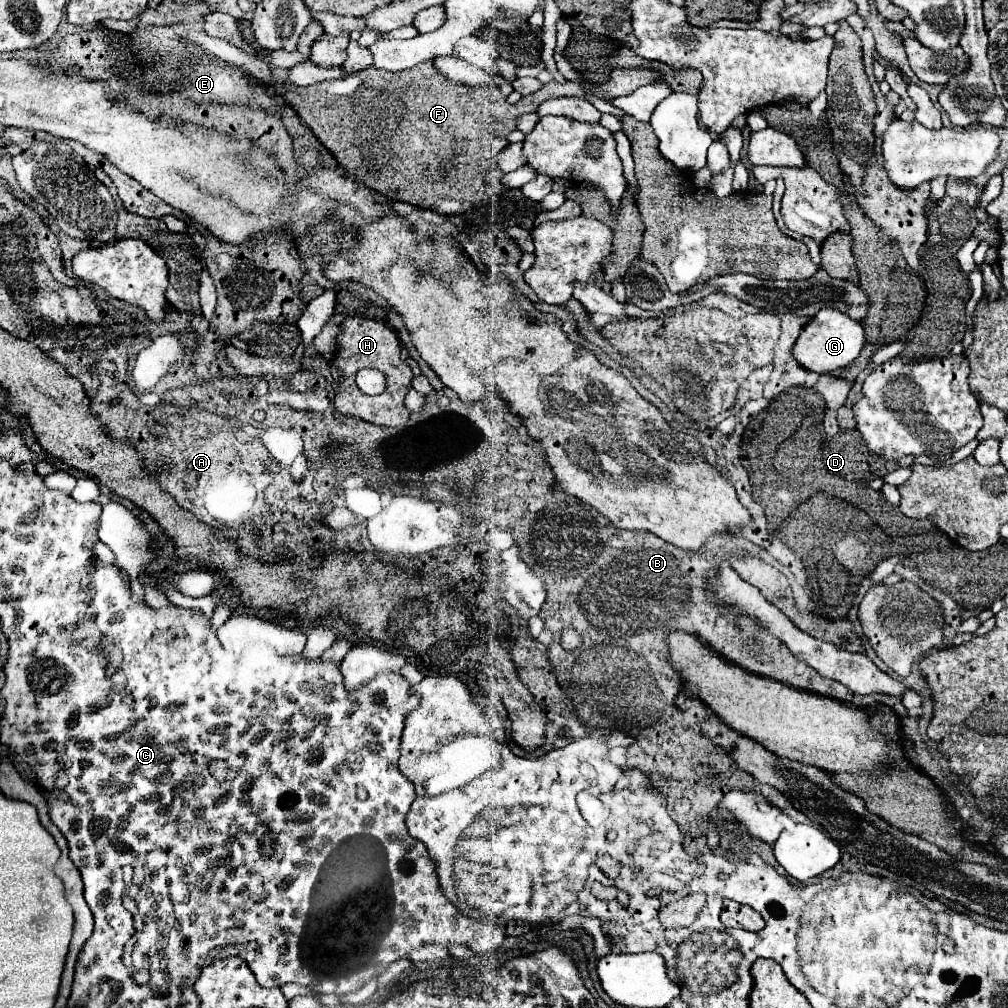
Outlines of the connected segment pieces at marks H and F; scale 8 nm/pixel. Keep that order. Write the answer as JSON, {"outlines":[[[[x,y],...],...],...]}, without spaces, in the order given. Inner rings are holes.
{"outlines":[[[[359,316],[347,317],[340,325],[341,333],[337,335],[337,349],[335,349],[335,367],[343,371],[343,389],[337,391],[335,409],[343,415],[359,417],[363,421],[385,425],[385,427],[399,427],[409,419],[409,411],[403,405],[407,391],[411,389],[413,373],[411,369],[399,359],[399,339],[393,331],[387,329],[382,320],[367,319]],[[363,367],[379,369],[385,379],[385,391],[381,395],[365,395],[359,391],[355,383],[355,375]]],[[[423,61],[407,71],[383,71],[369,67],[361,73],[351,73],[341,79],[313,83],[309,87],[281,87],[279,97],[295,109],[301,121],[313,129],[321,143],[337,157],[347,175],[377,193],[383,193],[391,201],[411,203],[419,209],[429,209],[441,215],[457,215],[489,197],[489,185],[497,181],[503,171],[497,167],[495,155],[509,145],[507,133],[515,129],[515,117],[533,113],[537,107],[553,97],[583,97],[585,91],[609,101],[609,97],[621,97],[633,93],[637,87],[651,83],[653,77],[647,69],[613,69],[609,79],[599,85],[579,85],[573,81],[557,83],[549,81],[539,91],[521,97],[519,103],[509,105],[499,89],[491,87],[469,87],[463,83],[449,81],[439,73],[433,61]]]]}

